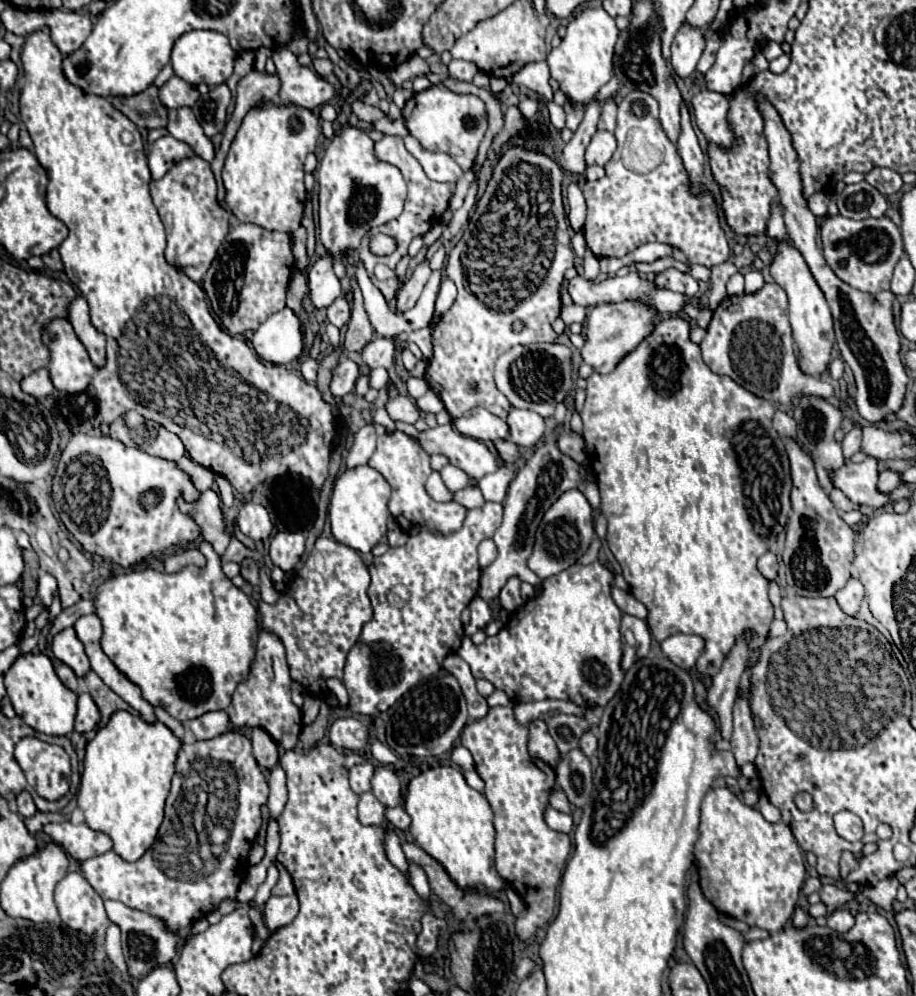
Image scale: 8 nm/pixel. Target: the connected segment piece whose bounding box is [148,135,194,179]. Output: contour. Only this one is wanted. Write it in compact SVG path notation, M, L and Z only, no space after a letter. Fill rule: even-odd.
M164 135L156 143L152 143L152 147L150 147L148 165L152 171L152 179L164 177L168 173L168 169L172 169L172 165L176 165L176 161L188 159L192 155L194 153L192 153L190 145L174 139L172 135Z

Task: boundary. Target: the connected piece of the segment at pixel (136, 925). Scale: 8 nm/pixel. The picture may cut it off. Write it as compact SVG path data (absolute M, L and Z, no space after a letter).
M106 901L104 905L106 905L108 917L122 929L122 953L124 953L124 961L128 965L128 973L134 979L142 979L152 969L172 963L172 959L178 953L180 941L182 941L176 931L168 929L164 925L164 921L160 921L158 917L152 917L150 913L144 913L144 911L130 909L120 901Z

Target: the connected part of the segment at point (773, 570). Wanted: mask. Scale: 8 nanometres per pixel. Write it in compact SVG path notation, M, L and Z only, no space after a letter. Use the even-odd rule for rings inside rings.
M764 553L760 559L758 559L758 571L768 579L768 581L774 581L776 579L776 573L778 573L778 561L776 561L776 555L774 553Z

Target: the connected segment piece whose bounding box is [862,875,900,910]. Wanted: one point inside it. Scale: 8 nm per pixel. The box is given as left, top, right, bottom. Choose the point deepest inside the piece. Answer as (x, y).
(883, 895)

